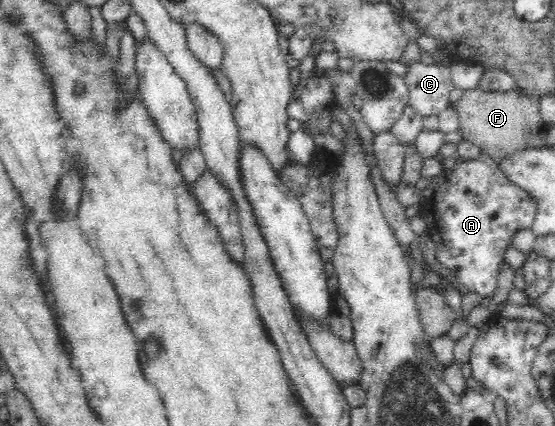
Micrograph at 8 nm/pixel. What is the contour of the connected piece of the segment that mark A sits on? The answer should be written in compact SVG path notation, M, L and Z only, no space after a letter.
M486 153L473 160L460 158L457 162L448 163L435 180L421 190L419 207L418 215L424 219L427 225L426 234L435 244L438 263L448 269L460 285L478 293L482 298L492 296L496 291L504 255L513 244L514 235L520 232L520 229L531 227L537 208L529 193L510 183L500 171L499 164Z

